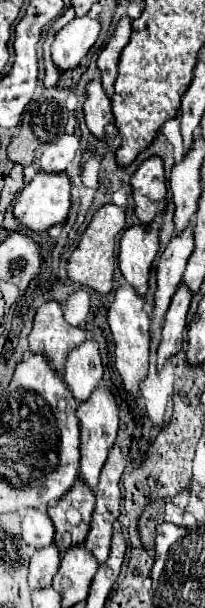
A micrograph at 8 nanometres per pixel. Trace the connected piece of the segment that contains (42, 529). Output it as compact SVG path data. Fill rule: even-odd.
M29 508L23 516L23 532L21 532L25 544L41 548L55 542L55 526L45 510Z

